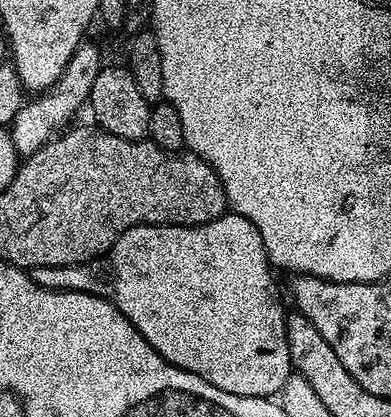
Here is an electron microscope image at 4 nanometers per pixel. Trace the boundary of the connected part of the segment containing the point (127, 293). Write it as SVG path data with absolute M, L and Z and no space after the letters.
M227 212L222 217L199 226L133 226L128 228L128 232L124 232L118 237L116 244L112 244L112 248L108 248L108 252L104 252L98 258L93 258L91 262L75 266L41 266L29 271L29 276L37 286L42 286L46 290L79 290L85 294L95 294L108 300L137 328L140 336L144 336L144 340L148 340L148 344L152 344L152 348L156 348L158 355L164 360L168 360L176 368L180 368L184 372L192 372L208 384L212 384L224 392L232 392L236 396L270 398L281 391L282 385L292 373L288 340L286 339L288 310L282 307L282 294L278 291L278 282L274 279L273 273L275 274L275 271L266 254L264 240L260 240L260 232L256 232L256 224L252 224L252 220L248 220L244 216Z

